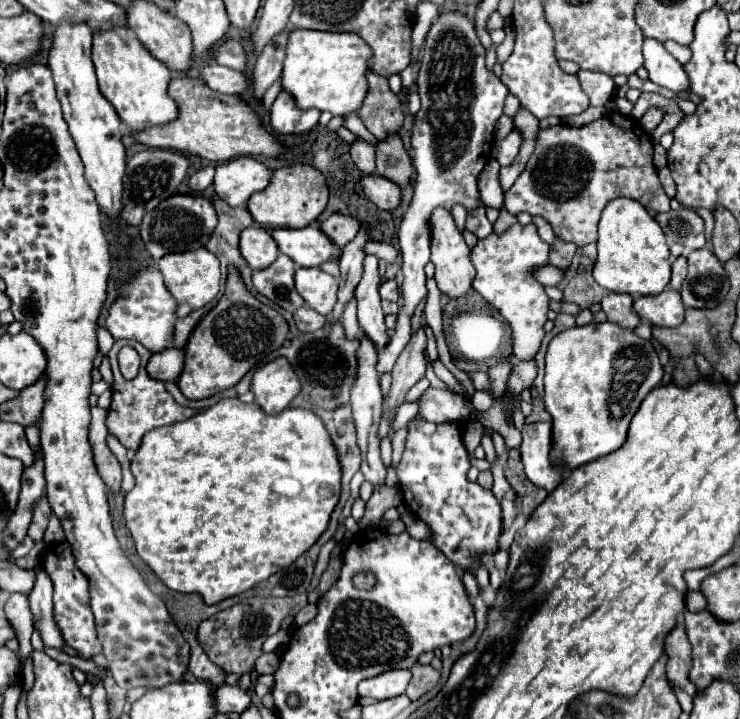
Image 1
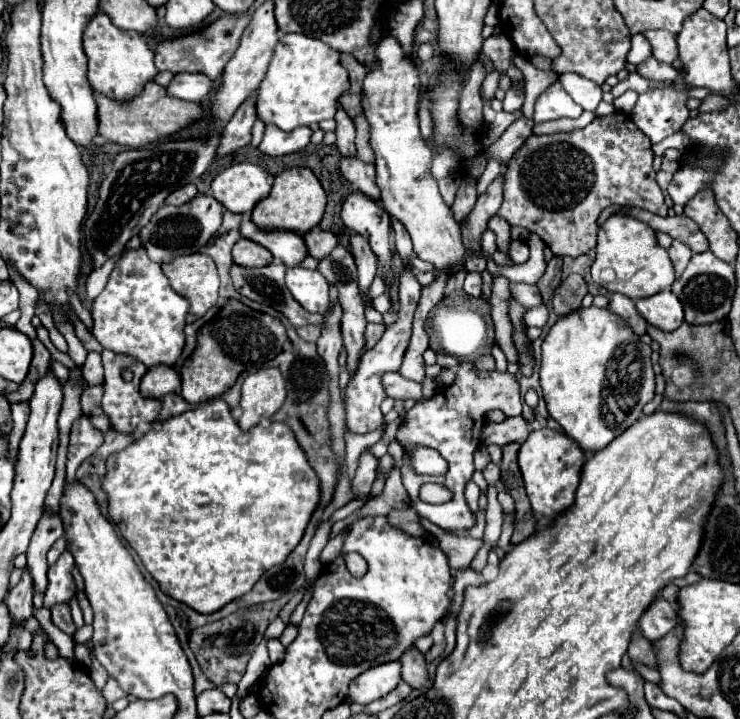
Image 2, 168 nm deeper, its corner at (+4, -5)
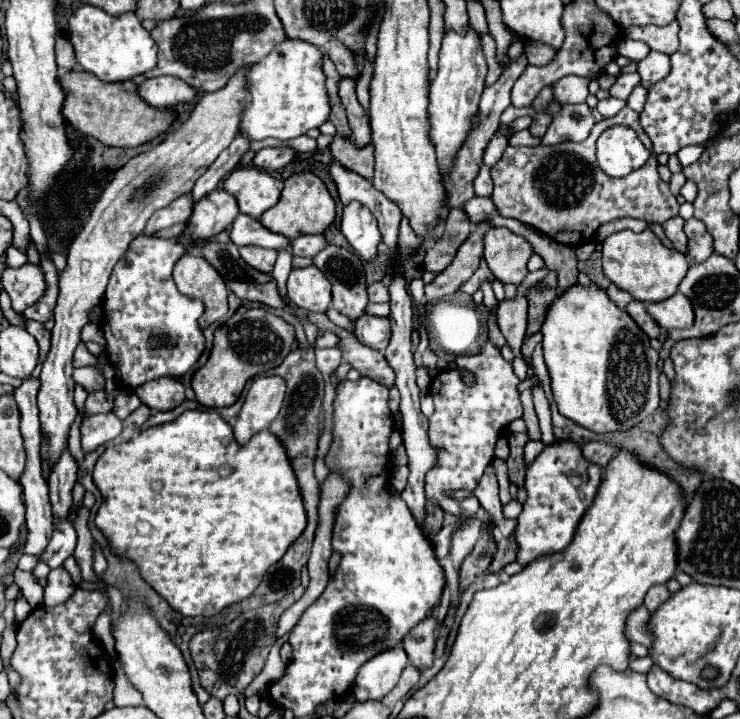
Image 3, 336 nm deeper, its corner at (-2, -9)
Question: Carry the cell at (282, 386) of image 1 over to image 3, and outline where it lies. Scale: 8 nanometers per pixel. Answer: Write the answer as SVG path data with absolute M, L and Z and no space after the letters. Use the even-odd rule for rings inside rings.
M258 376L253 380L243 408L233 428L235 440L247 444L253 434L269 428L277 418L285 398L285 380L281 376Z

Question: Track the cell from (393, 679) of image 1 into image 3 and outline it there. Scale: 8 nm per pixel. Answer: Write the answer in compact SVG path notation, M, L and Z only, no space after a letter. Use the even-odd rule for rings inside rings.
M401 646L393 648L393 652L383 652L383 656L375 656L375 660L363 664L353 688L357 702L383 700L397 686L407 664L409 660Z

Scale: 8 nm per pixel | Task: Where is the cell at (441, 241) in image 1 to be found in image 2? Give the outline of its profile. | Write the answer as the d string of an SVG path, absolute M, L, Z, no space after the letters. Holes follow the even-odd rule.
M385 34L375 48L377 64L369 68L363 80L363 114L369 120L369 144L375 152L377 186L381 190L383 208L397 218L411 234L413 250L421 260L433 262L435 270L457 274L465 248L461 242L461 228L455 222L451 208L443 202L437 180L431 176L431 148L419 130L419 92L421 80L411 56L405 54L401 42Z

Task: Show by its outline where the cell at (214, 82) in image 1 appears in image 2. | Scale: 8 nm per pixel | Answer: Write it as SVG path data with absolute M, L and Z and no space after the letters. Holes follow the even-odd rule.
M175 74L165 92L179 100L199 102L201 98L211 94L211 86L213 82L203 74Z

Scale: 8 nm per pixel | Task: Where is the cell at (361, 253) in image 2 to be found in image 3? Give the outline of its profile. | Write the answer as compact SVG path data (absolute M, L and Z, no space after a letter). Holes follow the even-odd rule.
M361 204L345 206L341 218L341 232L365 262L373 262L377 258L381 232L377 228L375 216L367 208L363 208Z

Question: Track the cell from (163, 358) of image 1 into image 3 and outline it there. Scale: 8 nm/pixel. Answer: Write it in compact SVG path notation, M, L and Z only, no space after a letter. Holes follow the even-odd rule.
M159 378L135 388L135 394L149 408L165 412L173 410L185 400L185 386L177 378Z

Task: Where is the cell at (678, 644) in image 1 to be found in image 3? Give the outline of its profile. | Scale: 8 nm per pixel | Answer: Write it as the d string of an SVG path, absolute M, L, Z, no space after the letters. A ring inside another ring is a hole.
M653 586L649 592L647 592L647 596L645 596L645 606L647 606L647 610L653 614L667 598L669 598L671 594L669 594L669 590L667 590L667 586Z

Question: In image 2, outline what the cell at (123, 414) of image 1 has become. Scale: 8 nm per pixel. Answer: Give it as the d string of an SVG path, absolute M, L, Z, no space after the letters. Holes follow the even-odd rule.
M103 350L103 368L105 368L105 394L103 394L103 410L111 416L111 422L117 430L121 432L135 432L137 424L139 422L149 422L153 424L157 420L157 414L161 410L161 400L149 400L149 398L143 398L139 394L139 382L143 378L143 374L147 372L147 368L129 358L129 356L119 356L115 352L109 352L109 350ZM123 370L131 370L133 372L133 380L131 382L125 382L121 372Z

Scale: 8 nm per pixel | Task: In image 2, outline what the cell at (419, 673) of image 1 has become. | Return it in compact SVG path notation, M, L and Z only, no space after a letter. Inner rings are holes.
M411 648L401 656L401 676L411 688L423 688L427 684L427 662L423 652L417 648Z

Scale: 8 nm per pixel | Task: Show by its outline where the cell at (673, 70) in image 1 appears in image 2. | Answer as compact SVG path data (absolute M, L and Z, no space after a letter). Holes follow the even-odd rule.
M643 34L631 36L631 50L629 50L627 62L631 62L631 64L637 66L637 64L645 62L649 56L651 56L651 46L649 46L649 42L645 40L645 36L643 36Z

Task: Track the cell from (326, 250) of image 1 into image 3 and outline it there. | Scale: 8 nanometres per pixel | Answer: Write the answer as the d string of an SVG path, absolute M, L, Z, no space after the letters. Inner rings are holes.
M239 214L235 218L235 222L231 224L231 240L237 246L261 246L261 248L271 248L271 250L289 250L291 248L291 240L287 236L275 234L267 228L263 228L263 224L251 216L243 216Z

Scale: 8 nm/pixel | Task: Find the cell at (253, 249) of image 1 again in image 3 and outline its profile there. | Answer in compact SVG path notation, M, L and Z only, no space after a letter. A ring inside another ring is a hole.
M251 246L251 248L239 248L239 254L255 270L259 270L259 272L273 272L273 264L275 264L277 252L271 252L271 250L259 248L259 246Z

